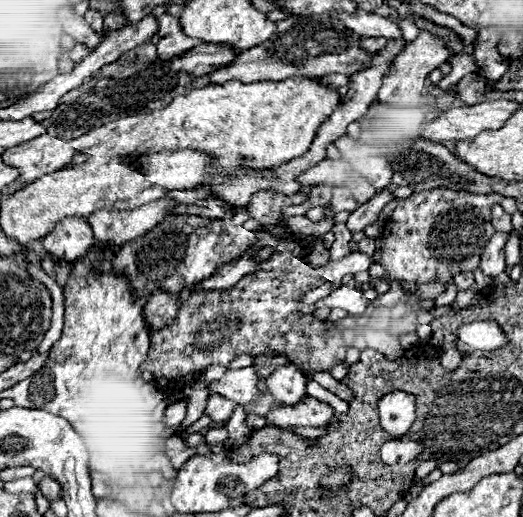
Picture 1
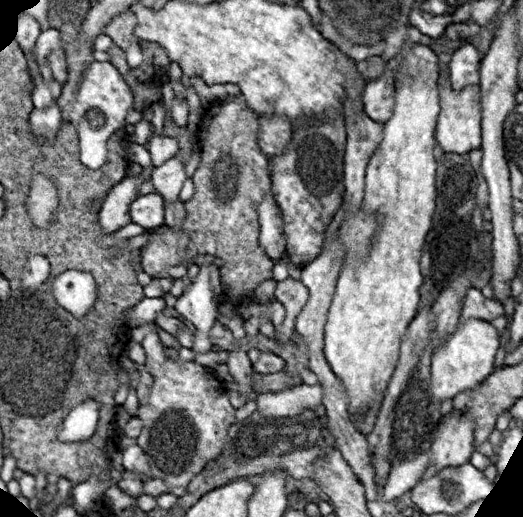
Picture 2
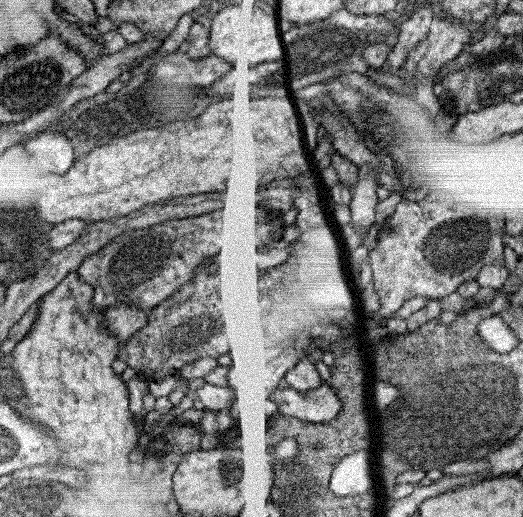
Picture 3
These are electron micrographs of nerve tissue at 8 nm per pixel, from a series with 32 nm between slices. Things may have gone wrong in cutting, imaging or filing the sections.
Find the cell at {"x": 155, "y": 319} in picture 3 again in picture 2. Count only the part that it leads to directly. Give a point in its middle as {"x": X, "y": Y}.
{"x": 230, "y": 180}

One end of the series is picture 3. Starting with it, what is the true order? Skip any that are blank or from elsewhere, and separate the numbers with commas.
3, 2, 1

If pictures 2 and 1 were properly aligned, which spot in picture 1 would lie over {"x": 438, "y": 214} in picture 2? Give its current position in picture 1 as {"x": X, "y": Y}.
{"x": 110, "y": 117}

